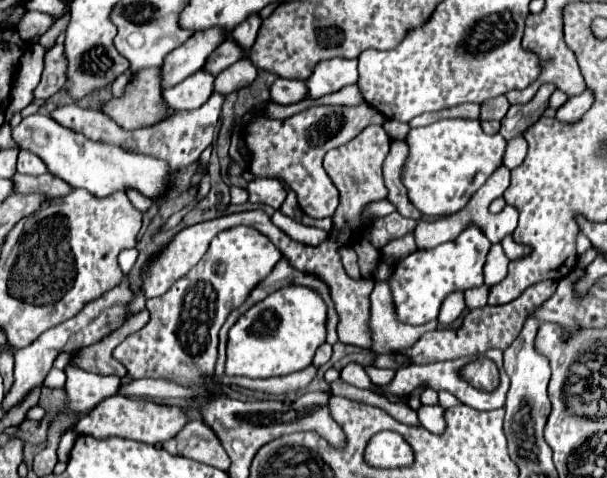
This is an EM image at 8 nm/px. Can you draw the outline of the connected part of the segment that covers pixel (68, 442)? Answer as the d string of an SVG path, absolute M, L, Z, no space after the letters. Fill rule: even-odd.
M69 429L62 436L58 450L57 457L60 462L68 462L70 458L71 450L74 446L78 433L74 429Z

